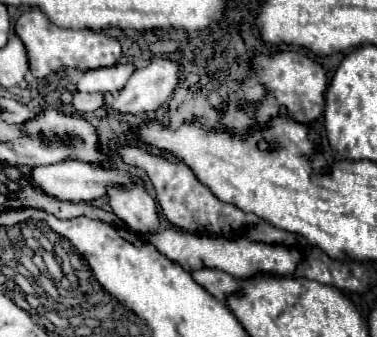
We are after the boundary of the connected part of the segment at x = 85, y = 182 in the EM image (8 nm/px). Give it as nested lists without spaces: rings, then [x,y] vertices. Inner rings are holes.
[[[61,161],[61,163],[53,163],[53,165],[39,165],[39,167],[31,167],[29,171],[29,181],[39,187],[43,193],[59,199],[59,201],[91,201],[97,197],[103,197],[107,187],[111,185],[123,185],[131,179],[129,171],[123,169],[101,169],[101,167],[93,167],[81,161]]]

